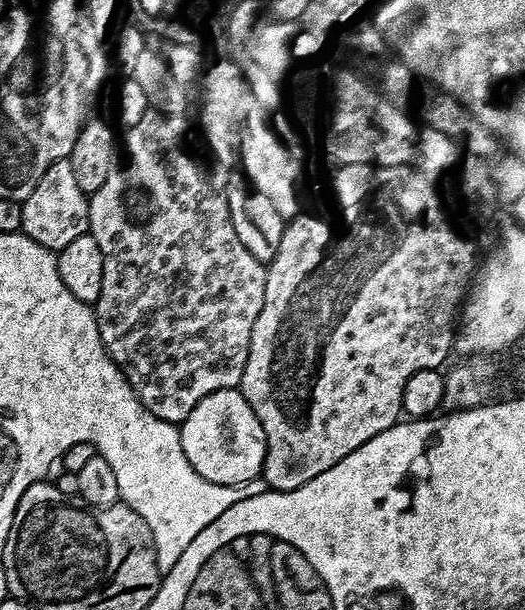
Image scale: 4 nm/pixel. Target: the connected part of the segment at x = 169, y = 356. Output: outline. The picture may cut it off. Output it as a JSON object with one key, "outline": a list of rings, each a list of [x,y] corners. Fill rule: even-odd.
{"outline":[[[148,53],[137,71],[145,89],[151,94],[151,101],[156,107],[160,106],[167,114],[152,113],[142,118],[135,126],[126,127],[121,138],[121,161],[111,167],[105,184],[97,188],[95,194],[90,195],[89,224],[90,234],[97,240],[101,247],[103,257],[103,275],[101,276],[101,296],[93,304],[97,328],[101,332],[101,340],[105,344],[107,354],[117,364],[117,368],[129,380],[133,392],[157,416],[166,422],[176,424],[183,423],[193,412],[193,408],[209,392],[229,390],[238,387],[245,360],[249,356],[249,340],[253,332],[253,324],[257,324],[257,312],[261,312],[261,304],[265,304],[265,280],[267,279],[267,266],[257,260],[257,256],[249,253],[249,248],[237,240],[237,231],[233,228],[233,220],[229,216],[229,200],[227,188],[229,177],[223,171],[223,166],[218,157],[213,156],[202,133],[191,127],[187,118],[178,118],[175,114],[183,114],[187,110],[188,87],[175,77],[174,72],[167,67],[167,61],[158,53]]]}

